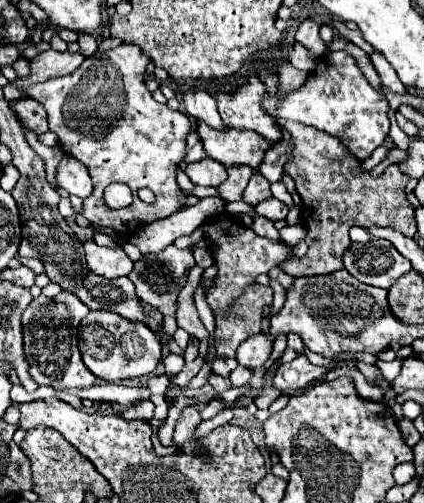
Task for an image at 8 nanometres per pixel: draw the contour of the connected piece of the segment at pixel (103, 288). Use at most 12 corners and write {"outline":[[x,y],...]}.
{"outline":[[88,271],[74,293],[90,309],[146,321],[158,331],[162,315],[140,311],[128,277],[106,279]]}

